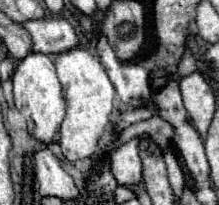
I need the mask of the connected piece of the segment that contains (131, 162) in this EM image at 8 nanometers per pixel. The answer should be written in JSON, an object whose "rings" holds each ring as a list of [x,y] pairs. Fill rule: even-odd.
{"rings":[[[150,135],[134,137],[132,141],[120,145],[112,153],[112,173],[120,185],[132,187],[142,179],[142,159],[140,159],[140,141],[148,141],[150,153],[160,153],[158,143]]]}

